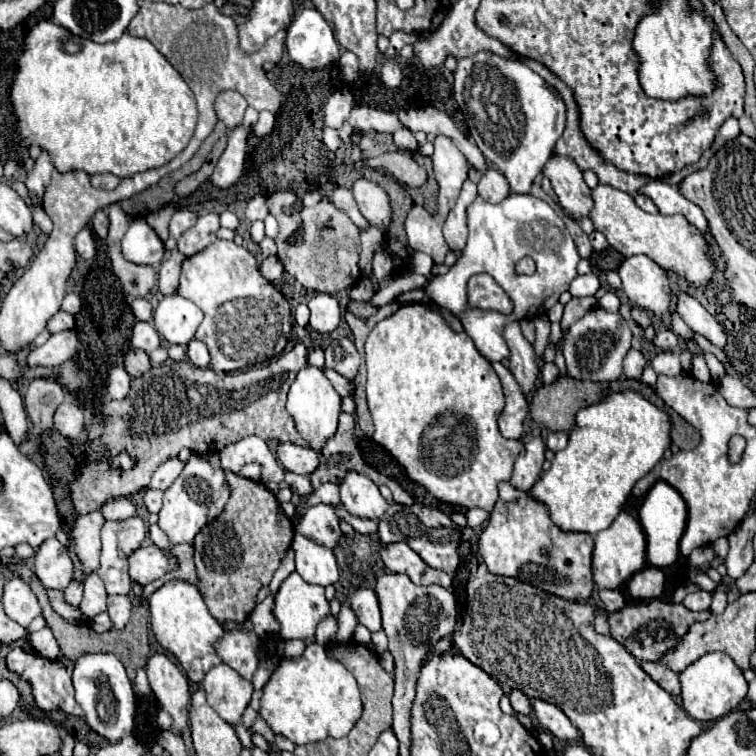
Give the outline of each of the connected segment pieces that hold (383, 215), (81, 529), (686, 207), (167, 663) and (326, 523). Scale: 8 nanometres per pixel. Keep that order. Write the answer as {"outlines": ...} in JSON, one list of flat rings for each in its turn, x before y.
{"outlines":[[[364,178,354,182,352,194,354,194,354,200,356,200,362,216,368,222,376,224,382,232,386,232,386,228,390,226,390,220,392,220,392,208,388,202,388,194,378,184,368,182]],[[92,510,90,514,82,514,76,518,76,524,68,536,70,550,76,552,86,572,96,570,100,564,100,528,104,522,106,520,102,518,102,512]],[[654,180,654,182,648,182,644,188,640,188,638,192,650,196,654,200,654,204,660,208,660,212,684,214,700,232,708,230,708,222,704,218,704,212,694,202,686,200,676,186,670,186,662,180]],[[164,654,150,656,146,674,160,706,174,720,170,732,182,736,188,730,188,704,190,704,190,685,186,674]],[[328,504,308,508,302,522,296,526,296,532,330,550,334,550,342,538,340,520]]]}

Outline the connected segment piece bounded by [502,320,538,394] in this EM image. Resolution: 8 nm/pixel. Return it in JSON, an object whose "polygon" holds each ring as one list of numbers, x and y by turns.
{"polygon":[[518,320,506,324,502,336,510,348,510,372,522,386,522,392,528,394,534,390,534,382,538,378,538,362,534,356,534,348,522,336]]}

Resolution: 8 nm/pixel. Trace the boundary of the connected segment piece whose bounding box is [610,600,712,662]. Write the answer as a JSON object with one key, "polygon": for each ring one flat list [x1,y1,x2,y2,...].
{"polygon":[[652,600,652,602,632,604,628,608,622,608,620,612,612,612,610,630,612,630,612,638,618,640,622,646,626,646,626,650,638,660,660,662,662,654,666,654,670,646,678,646,678,642,684,638,686,630,694,622,702,622,710,618,710,614,712,614,710,610,692,612,692,610,686,610,682,604,666,604,660,600]]}

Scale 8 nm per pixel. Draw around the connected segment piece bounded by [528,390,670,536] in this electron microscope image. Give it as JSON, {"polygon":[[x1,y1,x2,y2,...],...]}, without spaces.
{"polygon":[[628,390,608,394,602,398,602,402,582,408,576,416,576,424,578,428,572,430,568,436,568,448,556,452,550,470,542,474,542,478,528,490,528,494,548,508,550,520,562,532,586,532,594,536,614,522,632,486,642,476,646,476,664,456,664,450,670,446,670,418,666,412,644,400,640,394]]}

